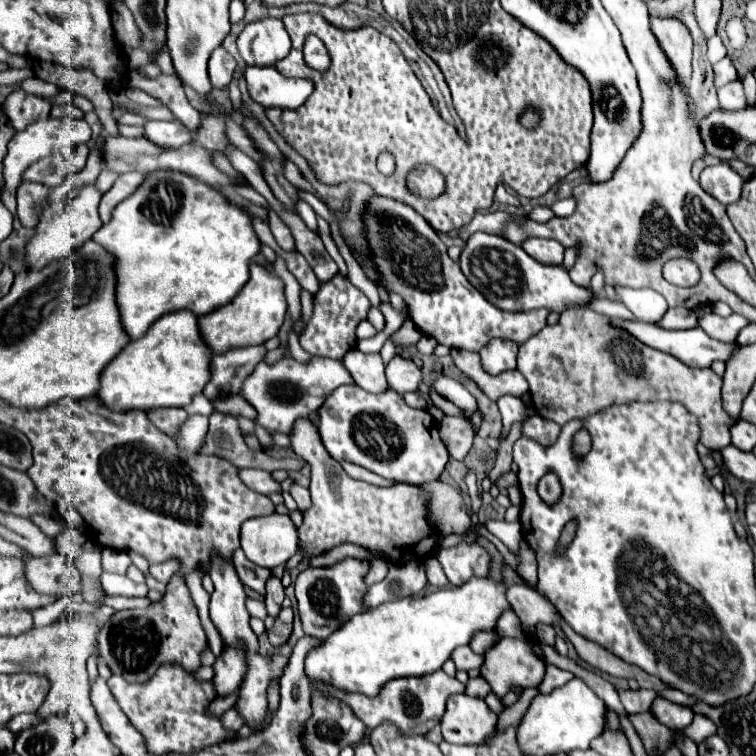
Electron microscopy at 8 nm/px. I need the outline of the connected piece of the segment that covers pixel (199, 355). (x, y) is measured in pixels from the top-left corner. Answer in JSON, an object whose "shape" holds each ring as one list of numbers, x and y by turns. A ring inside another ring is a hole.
{"shape":[[177,310,161,316,143,338,121,350,103,370,97,396,105,400,105,406,119,412,125,408,183,408,211,380,211,358,213,352,201,338,197,316,189,310]]}

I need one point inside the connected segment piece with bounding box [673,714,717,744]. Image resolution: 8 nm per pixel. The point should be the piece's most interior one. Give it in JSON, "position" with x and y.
{"position":[701,727]}

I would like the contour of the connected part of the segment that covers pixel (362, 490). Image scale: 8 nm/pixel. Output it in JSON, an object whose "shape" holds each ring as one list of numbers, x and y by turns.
{"shape":[[307,418,297,420,291,444,293,452,311,466,311,508,303,512,303,524,299,526,299,550,305,558,349,542,377,552,391,564,423,564,439,548,441,536,429,520,429,494,419,486,393,484,381,488,347,476,341,464,325,452,315,424]]}

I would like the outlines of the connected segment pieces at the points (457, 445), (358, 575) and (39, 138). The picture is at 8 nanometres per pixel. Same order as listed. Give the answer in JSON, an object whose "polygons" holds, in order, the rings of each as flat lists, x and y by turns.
{"polygons":[[[478,410,473,412,469,422,463,418,457,418,457,416,445,416,439,422,439,434,445,440,451,458,455,458,455,460,465,458,465,454,469,452,469,448,473,444,473,438,477,436,481,422,482,417]],[[345,558,335,566,307,568,299,574,299,578,295,580,295,598,297,598,297,610,305,634,325,640,341,626,341,622,347,622,351,616,365,610,361,598,367,588,363,582,367,570,369,570,369,562]],[[71,116,39,120,39,122,35,122,35,124,29,124,25,130,17,132,17,134,13,136,13,140,9,142,9,152,7,152,5,160,3,160,5,188,7,188,9,192,5,192,5,188,3,188,3,192,1,192,1,202,7,206,7,210,9,210,14,217,16,216,17,203,15,192,17,192,19,184,23,182,23,172,25,172,31,164,43,160,45,156,49,156,49,154,55,152,55,150,75,148,77,144,89,142,89,140,91,140,91,128,89,128,89,124,87,124,85,120,75,120,75,118,71,118]]]}

